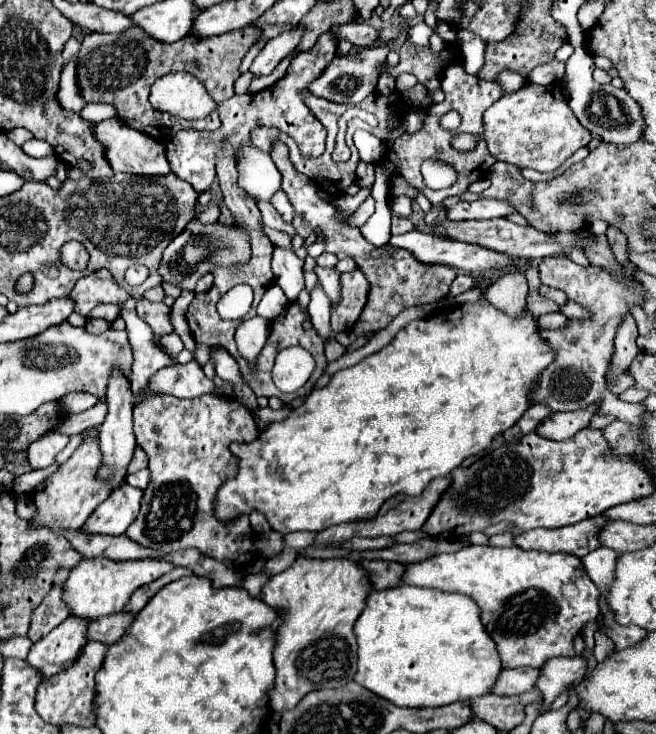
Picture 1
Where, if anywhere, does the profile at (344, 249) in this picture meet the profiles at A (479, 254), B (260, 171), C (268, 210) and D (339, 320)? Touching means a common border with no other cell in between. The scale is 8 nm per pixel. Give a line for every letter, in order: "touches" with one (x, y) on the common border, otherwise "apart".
A: touches (421, 261)
B: touches (277, 169)
C: touches (295, 229)
D: touches (366, 297)

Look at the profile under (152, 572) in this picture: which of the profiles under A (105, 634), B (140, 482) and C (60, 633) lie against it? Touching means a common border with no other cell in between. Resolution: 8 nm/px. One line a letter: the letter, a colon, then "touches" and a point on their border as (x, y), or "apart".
A: touches (108, 614)
B: apart
C: touches (82, 617)

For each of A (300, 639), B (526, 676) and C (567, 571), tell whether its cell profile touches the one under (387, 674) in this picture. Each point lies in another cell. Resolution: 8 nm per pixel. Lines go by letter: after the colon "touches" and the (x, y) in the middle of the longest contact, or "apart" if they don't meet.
A: touches (355, 634)
B: touches (497, 679)
C: touches (476, 604)

